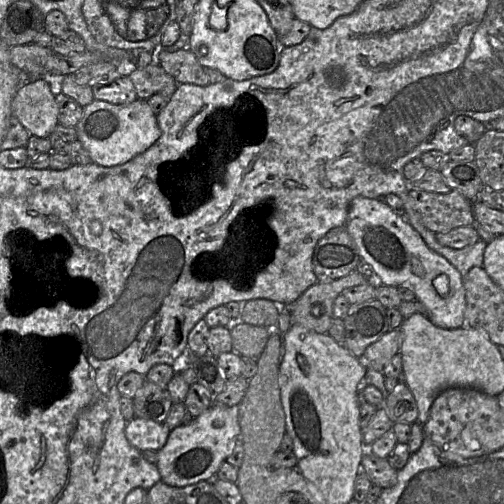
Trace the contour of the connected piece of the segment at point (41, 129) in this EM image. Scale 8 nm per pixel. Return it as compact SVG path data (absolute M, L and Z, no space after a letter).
M43 78L29 79L13 97L12 115L32 136L49 138L58 124L55 96Z

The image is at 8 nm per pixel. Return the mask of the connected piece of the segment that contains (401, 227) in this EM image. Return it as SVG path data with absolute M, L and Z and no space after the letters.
M355 197L348 210L345 227L358 252L382 283L407 287L426 308L426 316L437 327L456 329L465 326L465 289L460 272L443 256L430 249L421 235L395 213L383 199Z

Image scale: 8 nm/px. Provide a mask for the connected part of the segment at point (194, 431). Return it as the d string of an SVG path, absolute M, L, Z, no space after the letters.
M214 404L198 417L194 417L188 425L172 429L165 445L157 451L156 466L161 482L174 487L185 487L212 480L220 465L232 453L239 435L238 405Z

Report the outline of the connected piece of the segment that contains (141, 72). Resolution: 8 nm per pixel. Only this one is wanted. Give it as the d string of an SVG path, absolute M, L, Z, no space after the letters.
M157 62L144 68L137 68L129 73L137 97L147 100L153 94L159 93L169 98L176 90L178 83Z

